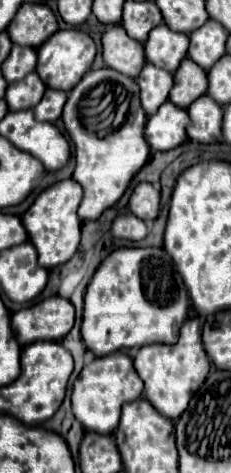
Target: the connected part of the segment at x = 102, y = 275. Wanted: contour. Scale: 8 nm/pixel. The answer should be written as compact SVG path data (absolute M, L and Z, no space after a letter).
M117 248L93 274L85 292L81 336L95 356L155 342L175 344L189 312L189 294L163 248Z

